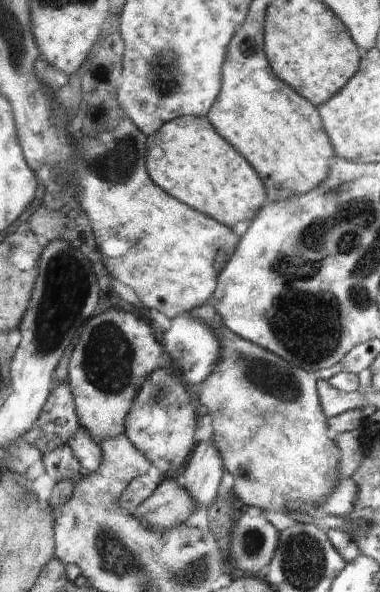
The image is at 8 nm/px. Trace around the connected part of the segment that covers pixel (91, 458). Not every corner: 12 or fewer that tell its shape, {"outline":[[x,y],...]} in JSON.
{"outline":[[80,426],[68,446],[83,467],[94,472],[102,463],[102,449]]}

